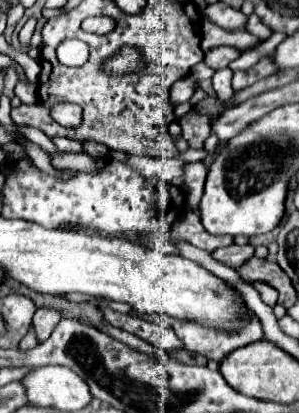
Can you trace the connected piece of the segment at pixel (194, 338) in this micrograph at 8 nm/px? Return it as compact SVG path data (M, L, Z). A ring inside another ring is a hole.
M255 313L253 319L249 319L249 327L241 327L241 331L213 331L213 327L201 327L199 323L181 323L181 319L169 319L167 315L163 315L161 321L175 329L187 351L201 353L203 357L213 361L221 361L233 349L245 347L265 337L261 321Z

